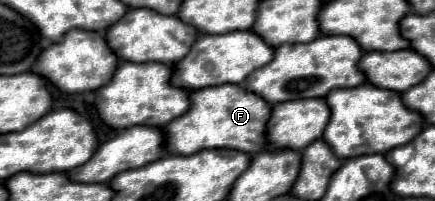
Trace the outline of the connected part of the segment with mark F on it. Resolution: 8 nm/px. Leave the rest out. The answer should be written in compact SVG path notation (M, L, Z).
M219 85L189 93L191 107L163 127L165 153L193 155L203 149L237 149L243 153L259 153L265 147L265 125L271 115L271 105L257 95L251 95L239 85Z

